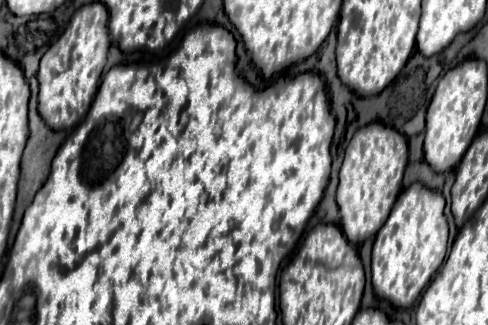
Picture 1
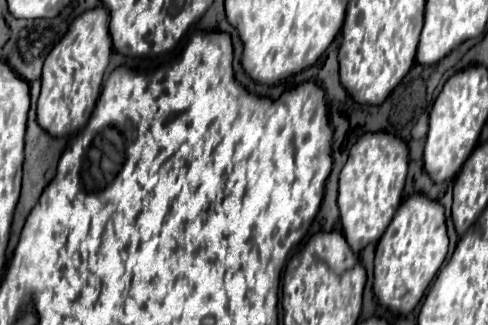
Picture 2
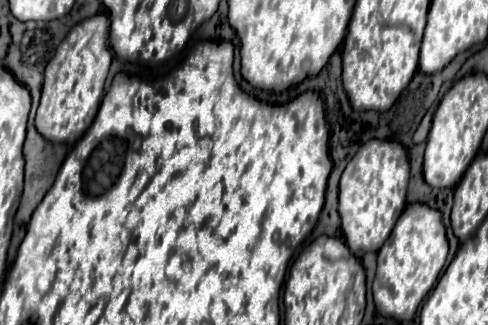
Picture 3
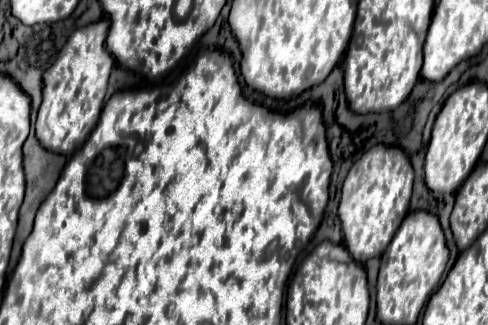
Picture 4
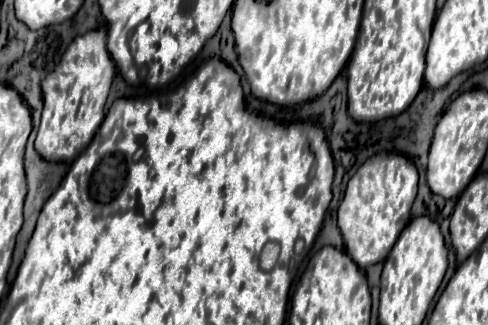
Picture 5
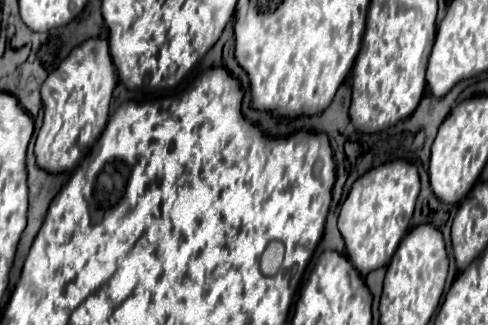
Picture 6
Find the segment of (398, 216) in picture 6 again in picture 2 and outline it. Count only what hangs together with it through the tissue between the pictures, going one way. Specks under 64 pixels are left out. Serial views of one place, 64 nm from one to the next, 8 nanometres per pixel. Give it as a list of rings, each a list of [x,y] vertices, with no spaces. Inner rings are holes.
[[[366,132],[350,148],[348,160],[340,172],[340,222],[344,238],[358,254],[366,244],[378,242],[402,202],[402,190],[408,172],[408,146],[402,138],[388,132]]]

